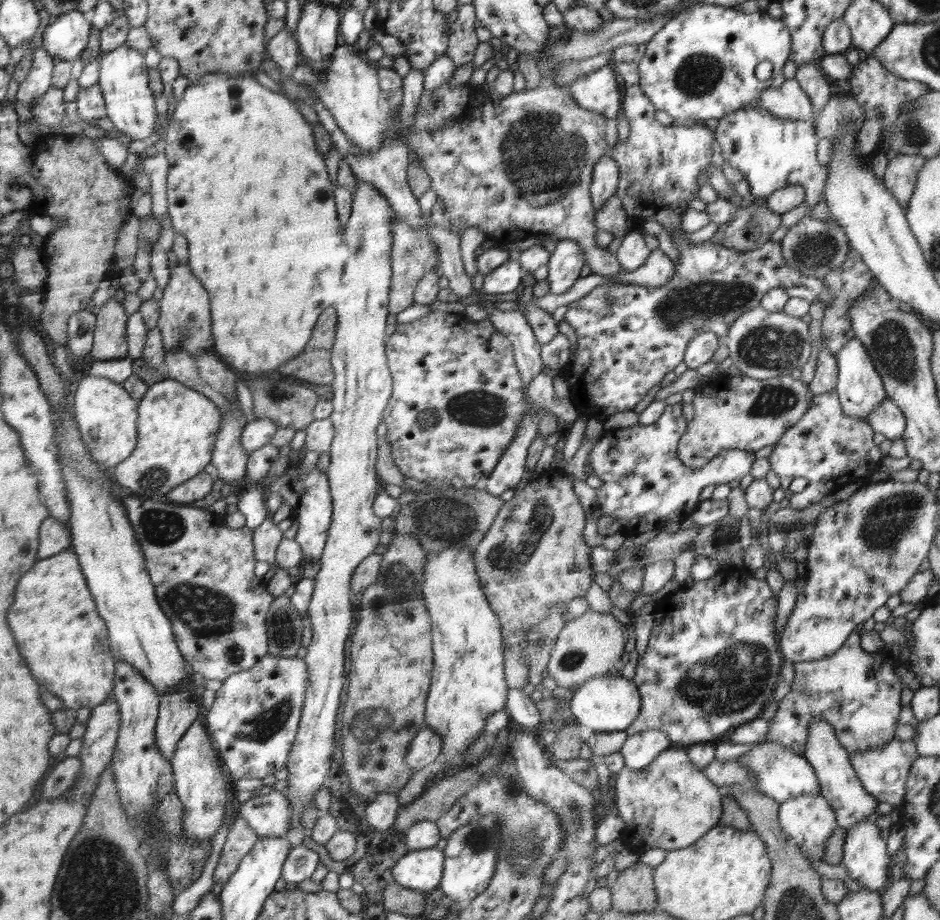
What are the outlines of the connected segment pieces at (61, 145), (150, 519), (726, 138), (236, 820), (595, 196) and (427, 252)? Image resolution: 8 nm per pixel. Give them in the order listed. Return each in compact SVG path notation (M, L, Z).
M49 136L39 140L35 154L32 170L17 179L22 187L32 191L36 199L30 212L65 220L60 229L46 238L41 250L49 267L49 278L39 318L45 335L48 334L53 342L66 344L68 319L88 306L94 290L106 278L118 230L122 230L122 225L132 216L128 204L130 192L124 192L132 188L106 168L107 161L90 138Z
M123 495L129 521L136 530L138 542L145 550L149 577L156 588L157 601L169 616L177 647L188 660L188 666L204 680L224 680L237 672L252 669L269 654L270 618L266 614L274 596L266 592L266 584L254 576L253 530L244 526L232 530L216 522L207 508L174 504L163 500L140 499Z
M744 108L736 110L731 114L726 114L722 119L719 119L716 128L715 140L720 145L722 157L734 169L738 169L742 176L747 180L749 191L755 197L767 197L775 190L796 184L803 186L805 190L806 204L811 210L821 200L823 188L828 179L828 165L822 166L817 160L817 143L814 136L814 127L811 122L800 122L800 120L782 120L776 118L768 112L764 112L762 108Z
M234 816L229 825L228 835L222 854L215 868L213 881L225 883L239 867L239 862L250 852L251 846L259 839L247 820Z
M606 153L594 166L589 193L595 211L600 210L617 191L620 182L618 163Z
M392 218L392 232L395 236L391 246L391 262L393 269L392 289L390 293L390 314L398 314L406 310L413 302L413 292L417 288L417 282L428 271L439 272L441 258L438 256L438 247L428 235L428 229L412 229L411 226L399 222L399 218Z

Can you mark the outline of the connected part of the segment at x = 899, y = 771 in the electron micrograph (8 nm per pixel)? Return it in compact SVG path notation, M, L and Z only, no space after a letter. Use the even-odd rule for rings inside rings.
M893 738L887 742L882 748L872 748L870 750L859 750L850 754L851 765L857 774L858 780L862 783L864 790L877 797L881 802L887 802L894 807L900 806L905 800L905 789L907 784L907 776L912 763L919 757L918 747L915 740L903 741ZM888 772L894 772L896 782L888 784L884 778Z

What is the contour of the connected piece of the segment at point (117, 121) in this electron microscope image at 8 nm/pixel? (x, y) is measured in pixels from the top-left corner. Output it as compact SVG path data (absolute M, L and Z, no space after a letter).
M123 44L110 52L102 52L100 58L98 84L102 89L106 117L110 118L118 131L132 141L144 141L154 132L156 124L154 96L149 86L149 68L145 65L144 55L141 51Z

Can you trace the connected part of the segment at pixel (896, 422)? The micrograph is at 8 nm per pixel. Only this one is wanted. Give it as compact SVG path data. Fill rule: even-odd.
M885 398L867 418L874 432L883 434L888 440L901 438L905 431L906 419L902 411L889 398Z

